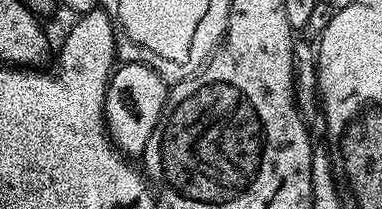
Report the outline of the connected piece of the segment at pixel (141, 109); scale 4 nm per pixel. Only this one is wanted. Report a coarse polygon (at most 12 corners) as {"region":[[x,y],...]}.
{"region":[[120,62],[103,112],[115,146],[142,156],[167,104],[168,80]]}

